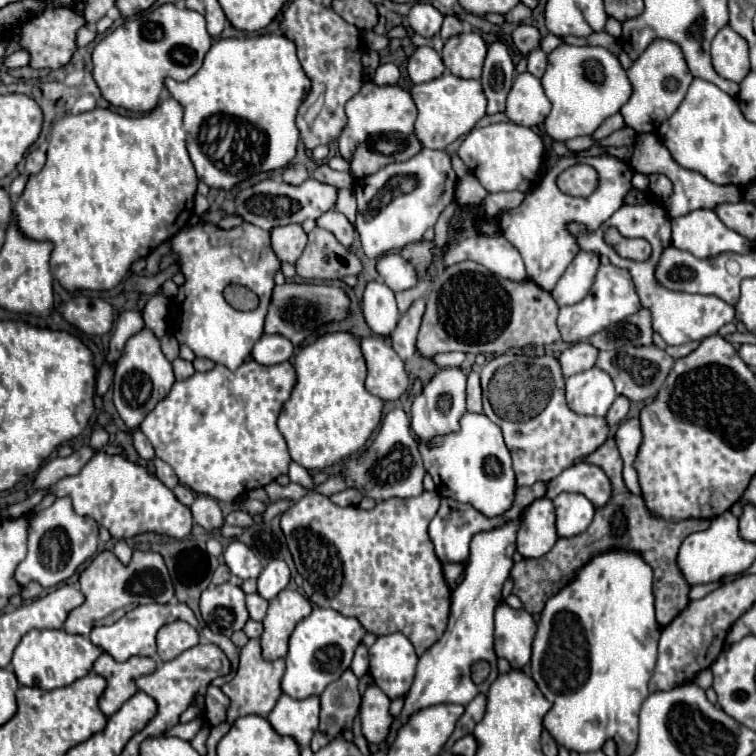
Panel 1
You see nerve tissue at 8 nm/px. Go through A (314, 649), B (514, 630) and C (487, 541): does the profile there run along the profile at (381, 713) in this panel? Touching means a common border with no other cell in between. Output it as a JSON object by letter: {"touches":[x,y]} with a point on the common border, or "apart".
{"A":"apart","B":"apart","C":{"touches":[389,731]}}

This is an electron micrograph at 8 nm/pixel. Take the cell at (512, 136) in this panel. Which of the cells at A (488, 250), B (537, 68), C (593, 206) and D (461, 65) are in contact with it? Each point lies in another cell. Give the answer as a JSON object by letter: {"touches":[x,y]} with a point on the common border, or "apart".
{"A":"apart","B":"apart","C":{"touches":[535,182]},"D":"apart"}

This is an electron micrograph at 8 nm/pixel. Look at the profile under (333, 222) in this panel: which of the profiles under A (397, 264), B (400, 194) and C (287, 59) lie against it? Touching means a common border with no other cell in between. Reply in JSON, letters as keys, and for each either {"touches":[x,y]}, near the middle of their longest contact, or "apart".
{"A":"apart","B":{"touches":[356,232]},"C":"apart"}

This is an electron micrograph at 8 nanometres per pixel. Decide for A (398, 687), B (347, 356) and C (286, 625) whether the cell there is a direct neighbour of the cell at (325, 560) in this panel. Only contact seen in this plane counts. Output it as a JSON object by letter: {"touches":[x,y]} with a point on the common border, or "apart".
{"A":{"touches":[405,637]},"B":{"touches":[302,466]},"C":{"touches":[306,596]}}

